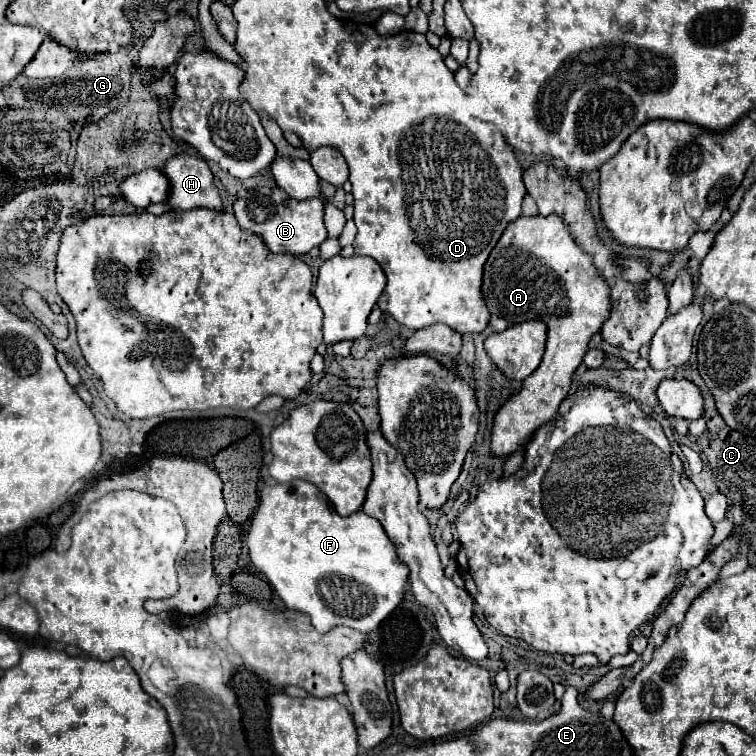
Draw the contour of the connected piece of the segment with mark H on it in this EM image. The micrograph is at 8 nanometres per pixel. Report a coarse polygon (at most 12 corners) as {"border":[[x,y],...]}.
{"border":[[180,153],[166,161],[166,205],[222,209],[208,163]]}

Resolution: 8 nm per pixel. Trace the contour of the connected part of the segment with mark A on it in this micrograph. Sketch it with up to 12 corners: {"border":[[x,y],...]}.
{"border":[[520,215],[484,265],[482,297],[540,319],[538,369],[498,409],[506,461],[568,395],[608,285],[556,215]]}

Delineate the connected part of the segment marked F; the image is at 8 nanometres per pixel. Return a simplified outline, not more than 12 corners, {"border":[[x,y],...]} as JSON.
{"border":[[264,485],[246,545],[318,631],[370,633],[408,567],[378,519]]}

